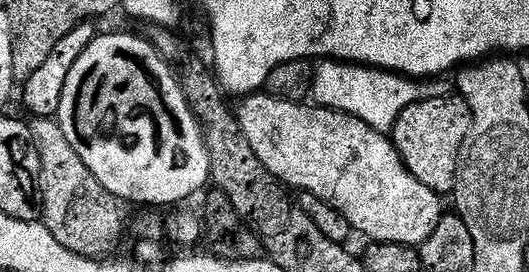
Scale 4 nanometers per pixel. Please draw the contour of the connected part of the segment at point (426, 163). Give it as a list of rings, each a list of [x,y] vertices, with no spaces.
[[[456,93],[440,95],[434,99],[420,99],[415,105],[407,105],[395,121],[391,138],[399,157],[407,169],[427,189],[442,197],[452,196],[457,176],[457,162],[461,156],[461,146],[471,129],[473,118],[467,101]]]

